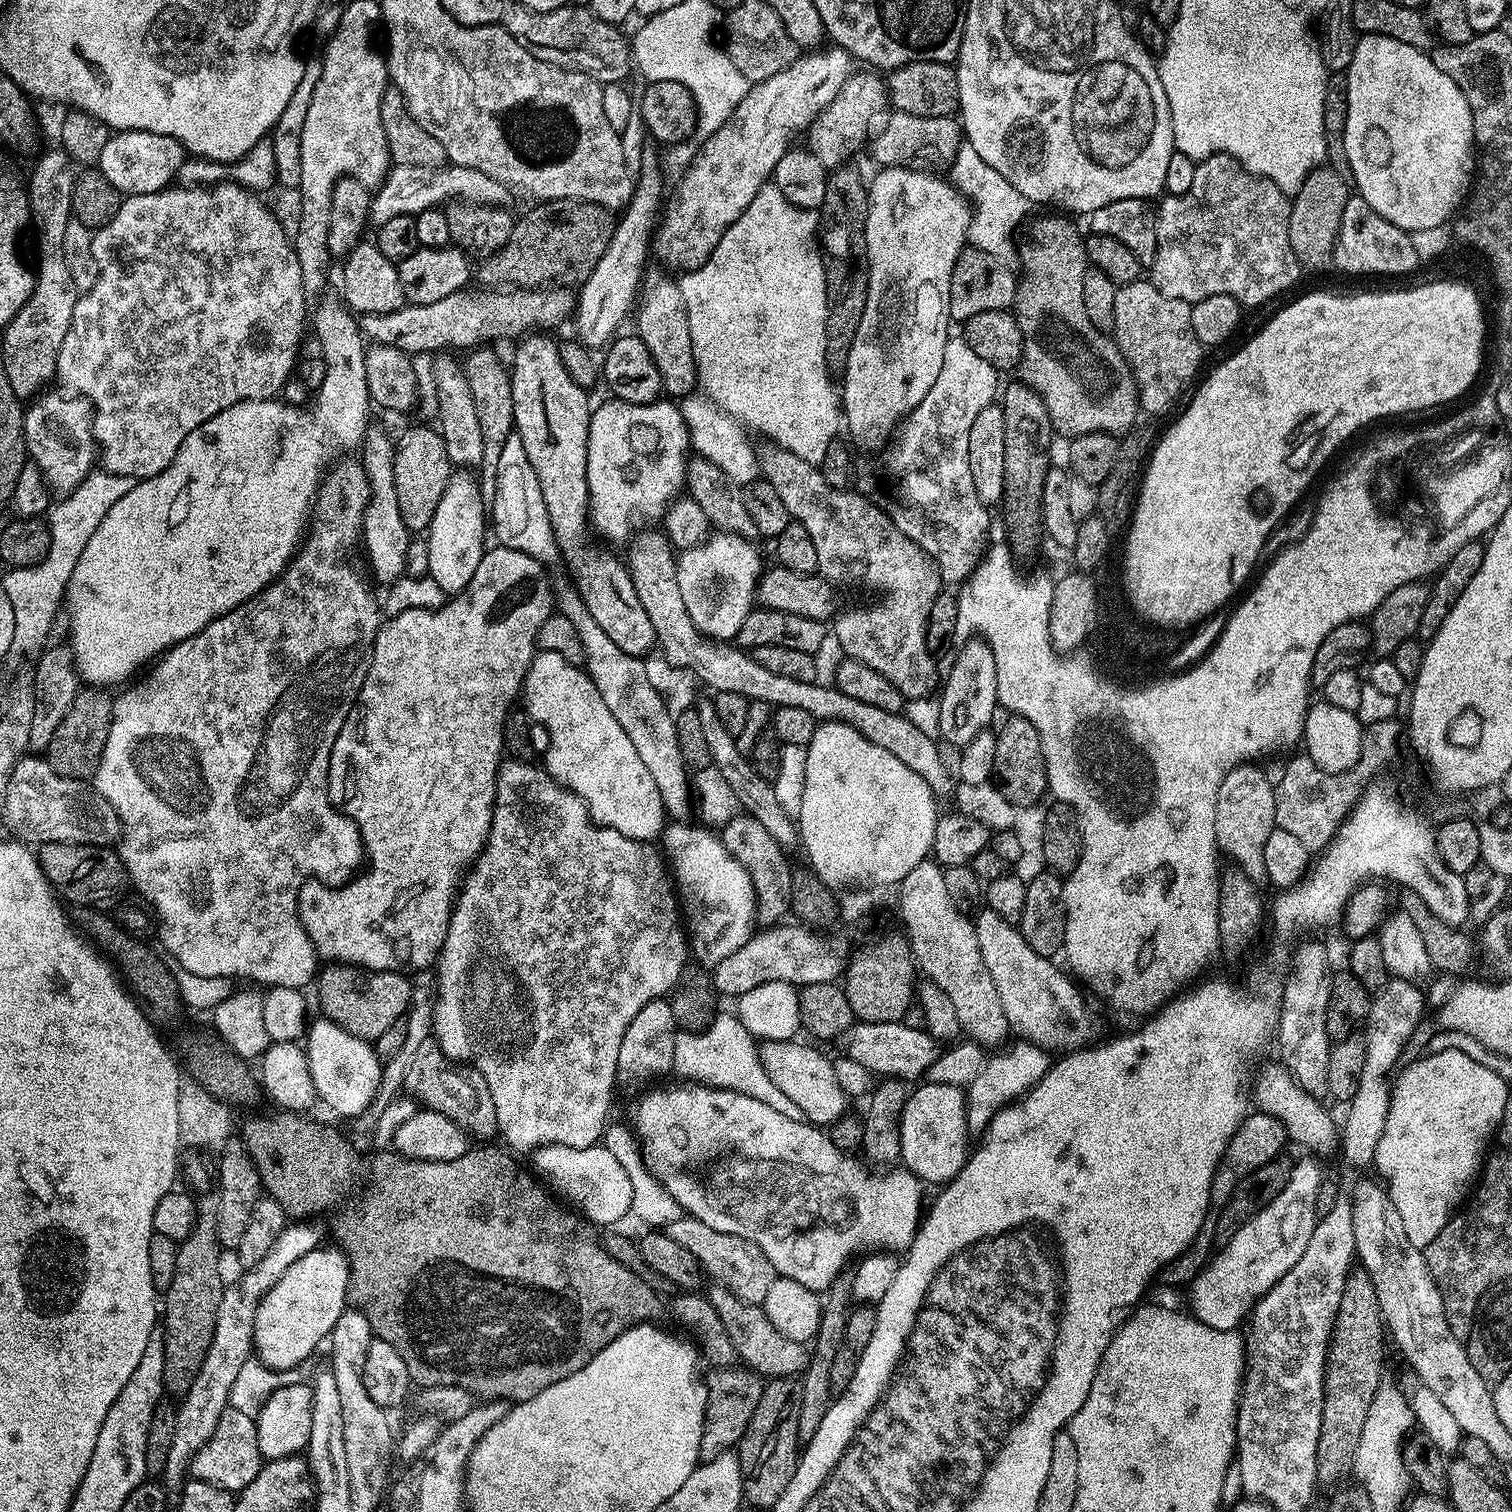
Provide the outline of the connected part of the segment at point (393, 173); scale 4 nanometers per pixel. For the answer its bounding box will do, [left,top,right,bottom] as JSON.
[370,166,510,226]

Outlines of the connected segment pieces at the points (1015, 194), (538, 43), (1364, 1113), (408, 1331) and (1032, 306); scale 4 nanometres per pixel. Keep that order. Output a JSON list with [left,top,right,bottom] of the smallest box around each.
[[950,142,1030,260],[502,2,630,74],[1342,978,1426,1168],[336,1147,660,1402],[1014,216,1141,438]]

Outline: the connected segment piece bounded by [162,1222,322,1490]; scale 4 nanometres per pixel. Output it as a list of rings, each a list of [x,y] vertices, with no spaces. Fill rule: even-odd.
[[[292,1222],[284,1229],[284,1233],[274,1242],[268,1253],[253,1268],[243,1273],[237,1284],[229,1283],[222,1294],[222,1302],[218,1306],[218,1318],[214,1326],[214,1338],[210,1342],[210,1350],[202,1362],[200,1372],[176,1409],[174,1424],[174,1443],[170,1446],[170,1458],[166,1458],[166,1466],[162,1480],[169,1489],[179,1490],[184,1487],[190,1472],[192,1459],[210,1442],[214,1430],[218,1426],[218,1418],[222,1418],[224,1409],[229,1407],[234,1378],[238,1378],[238,1370],[250,1359],[254,1352],[252,1331],[256,1321],[256,1311],[266,1293],[282,1278],[282,1274],[298,1258],[310,1254],[321,1247],[320,1228],[316,1222]]]

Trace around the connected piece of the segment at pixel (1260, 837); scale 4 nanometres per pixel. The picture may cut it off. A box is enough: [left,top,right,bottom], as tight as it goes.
[1214,763,1278,881]

